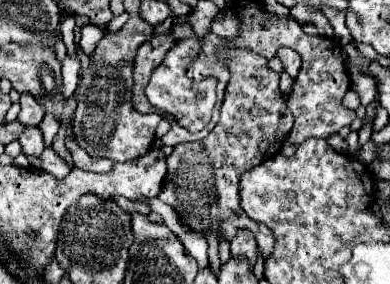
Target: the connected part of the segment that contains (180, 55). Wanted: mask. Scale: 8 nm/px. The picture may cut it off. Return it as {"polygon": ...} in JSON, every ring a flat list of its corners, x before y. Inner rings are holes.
{"polygon":[[173,24,171,34,177,40,175,46,165,54,165,60,153,70,151,80,145,88,147,98,151,102,159,102,159,105,152,105,162,112,170,114,179,126,187,128,191,134,201,132,209,120,211,120,211,110,215,104,217,80,214,77,208,77,201,82,195,83,187,78,187,66,197,60,203,40,195,34,191,24]]}

